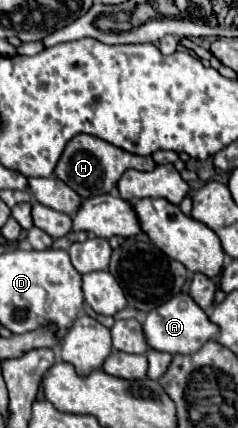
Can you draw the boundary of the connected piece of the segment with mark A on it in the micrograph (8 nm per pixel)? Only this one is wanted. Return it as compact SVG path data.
M178 293L164 305L152 309L144 321L144 335L152 349L166 353L196 353L206 341L218 335L218 325L208 319L208 315L198 307L198 303L188 293Z

